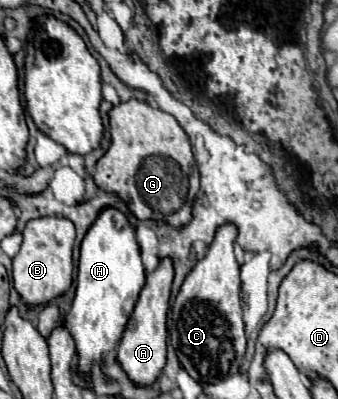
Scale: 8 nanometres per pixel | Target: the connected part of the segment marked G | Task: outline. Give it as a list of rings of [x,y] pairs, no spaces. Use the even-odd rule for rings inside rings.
[[[132,99],[112,107],[110,135],[112,135],[112,145],[106,151],[106,155],[96,163],[94,183],[102,191],[116,193],[124,203],[128,203],[130,211],[140,221],[154,219],[156,215],[158,219],[164,219],[172,227],[182,227],[190,223],[192,205],[200,189],[200,175],[196,171],[196,161],[192,155],[190,141],[184,129],[178,125],[178,121],[166,111],[154,109],[144,101]],[[186,193],[188,193],[188,199],[184,201]],[[168,205],[182,205],[182,209],[162,215],[168,211]]]

